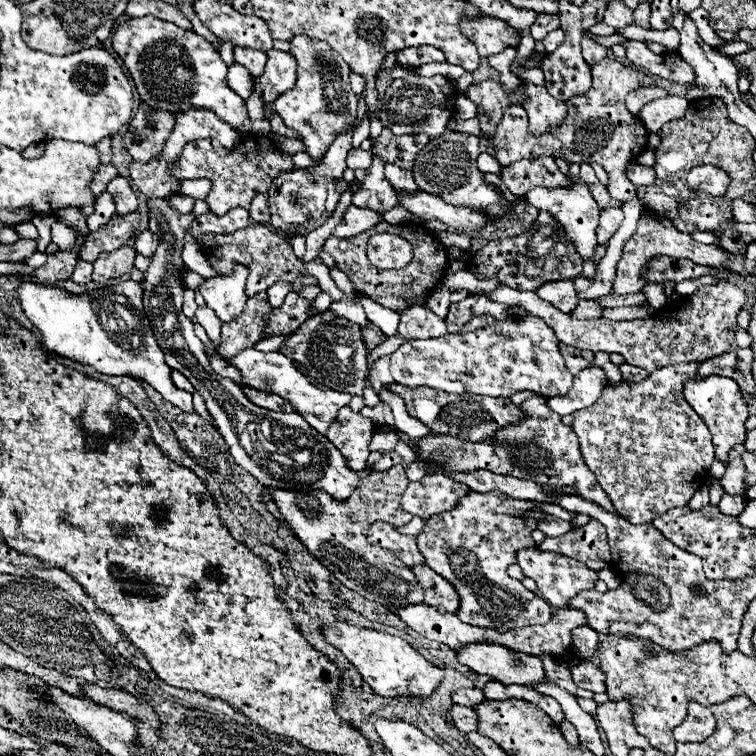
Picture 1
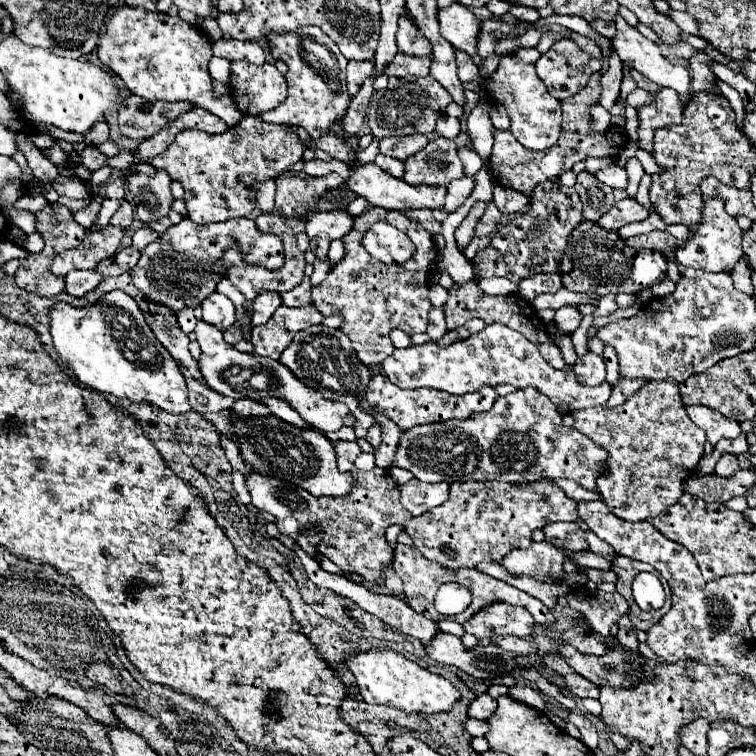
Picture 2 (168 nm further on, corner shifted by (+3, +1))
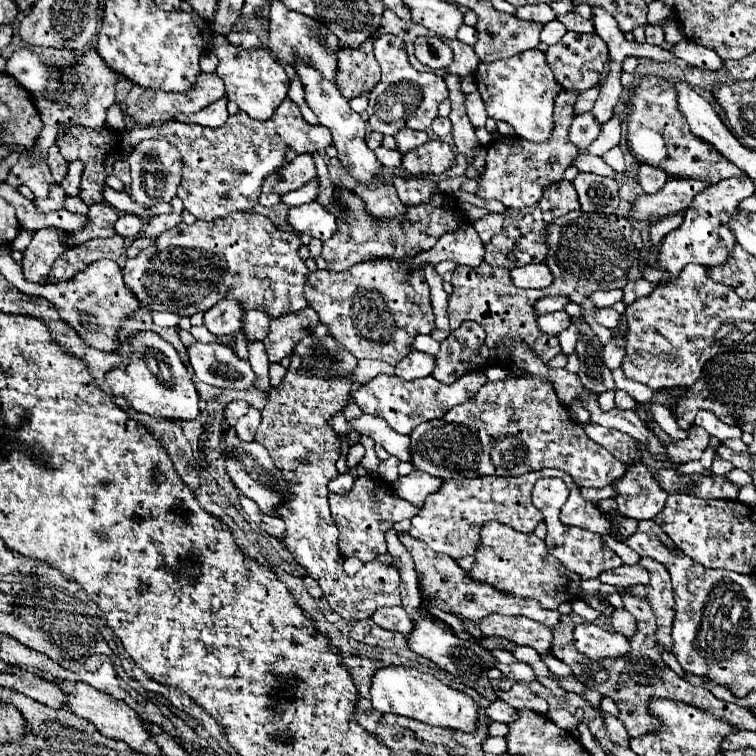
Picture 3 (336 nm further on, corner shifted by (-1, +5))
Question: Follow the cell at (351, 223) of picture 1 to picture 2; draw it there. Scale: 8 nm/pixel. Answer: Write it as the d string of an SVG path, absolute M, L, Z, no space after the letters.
M346 209L308 215L306 235L310 239L310 251L316 259L326 261L328 245L334 239L342 239L354 227L354 217Z

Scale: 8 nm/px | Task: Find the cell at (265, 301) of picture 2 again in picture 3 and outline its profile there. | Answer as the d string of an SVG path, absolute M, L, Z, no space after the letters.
M248 311L244 315L242 333L248 343L250 341L264 341L264 337L268 335L268 327L270 327L270 319L266 319L266 315L262 315L262 311Z

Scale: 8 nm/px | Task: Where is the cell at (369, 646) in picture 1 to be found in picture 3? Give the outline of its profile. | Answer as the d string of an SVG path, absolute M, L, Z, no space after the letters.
M384 667L374 673L372 679L372 705L380 713L394 713L416 719L444 729L458 729L464 733L476 733L478 729L478 705L472 697L462 691L446 687L430 673L420 673L412 667Z

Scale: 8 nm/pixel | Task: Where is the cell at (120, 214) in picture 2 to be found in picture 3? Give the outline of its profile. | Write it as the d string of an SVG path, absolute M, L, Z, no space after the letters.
M122 215L116 225L114 225L116 233L122 237L136 237L142 231L142 221L138 215Z

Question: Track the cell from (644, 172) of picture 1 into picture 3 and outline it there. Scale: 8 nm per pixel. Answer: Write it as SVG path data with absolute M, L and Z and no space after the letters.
M580 153L574 161L572 161L572 167L576 167L578 171L584 171L584 173L598 173L598 175L604 175L604 177L614 177L614 169L608 167L600 157L592 155L592 153Z

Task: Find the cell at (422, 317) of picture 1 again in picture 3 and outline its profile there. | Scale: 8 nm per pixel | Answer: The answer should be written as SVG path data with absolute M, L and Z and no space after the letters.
M426 269L426 281L430 285L430 299L432 299L432 309L436 315L436 327L448 331L448 295L442 289L442 279L438 275L430 275Z

